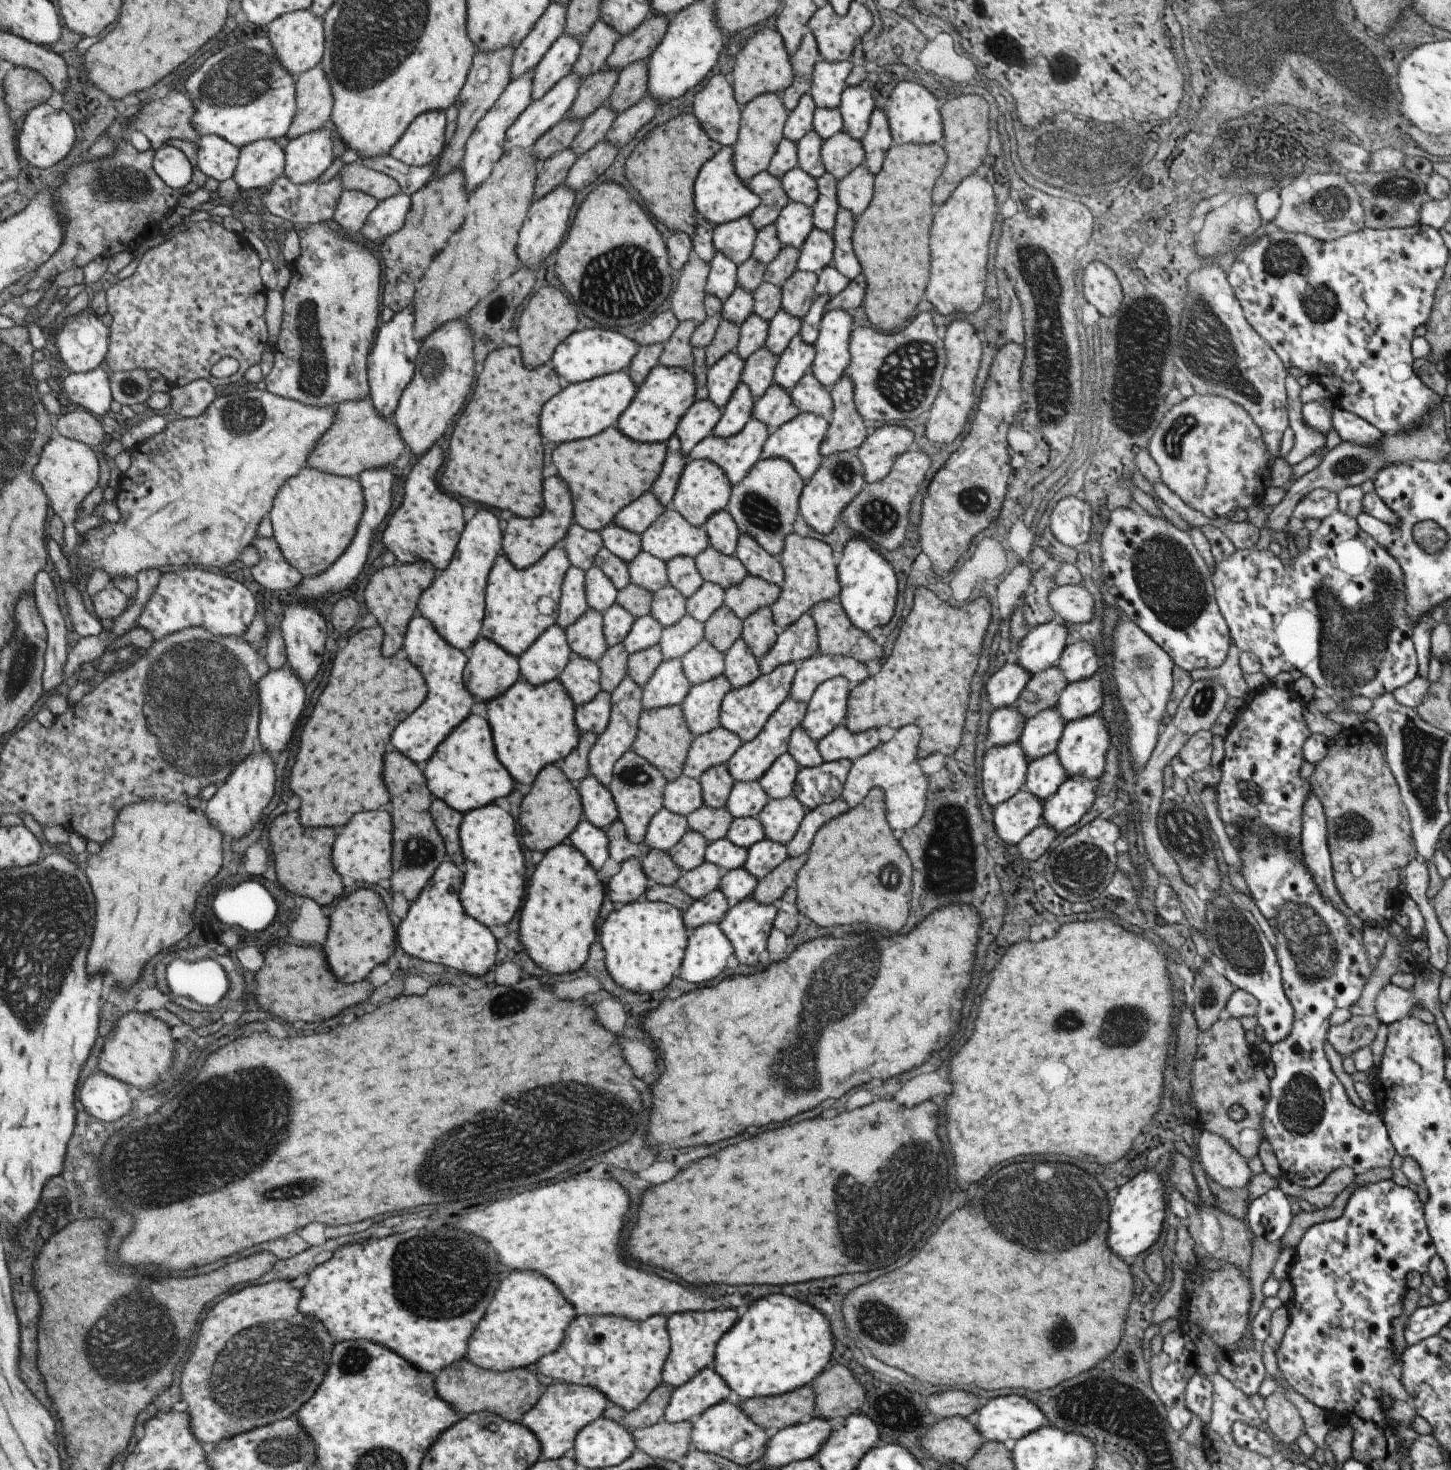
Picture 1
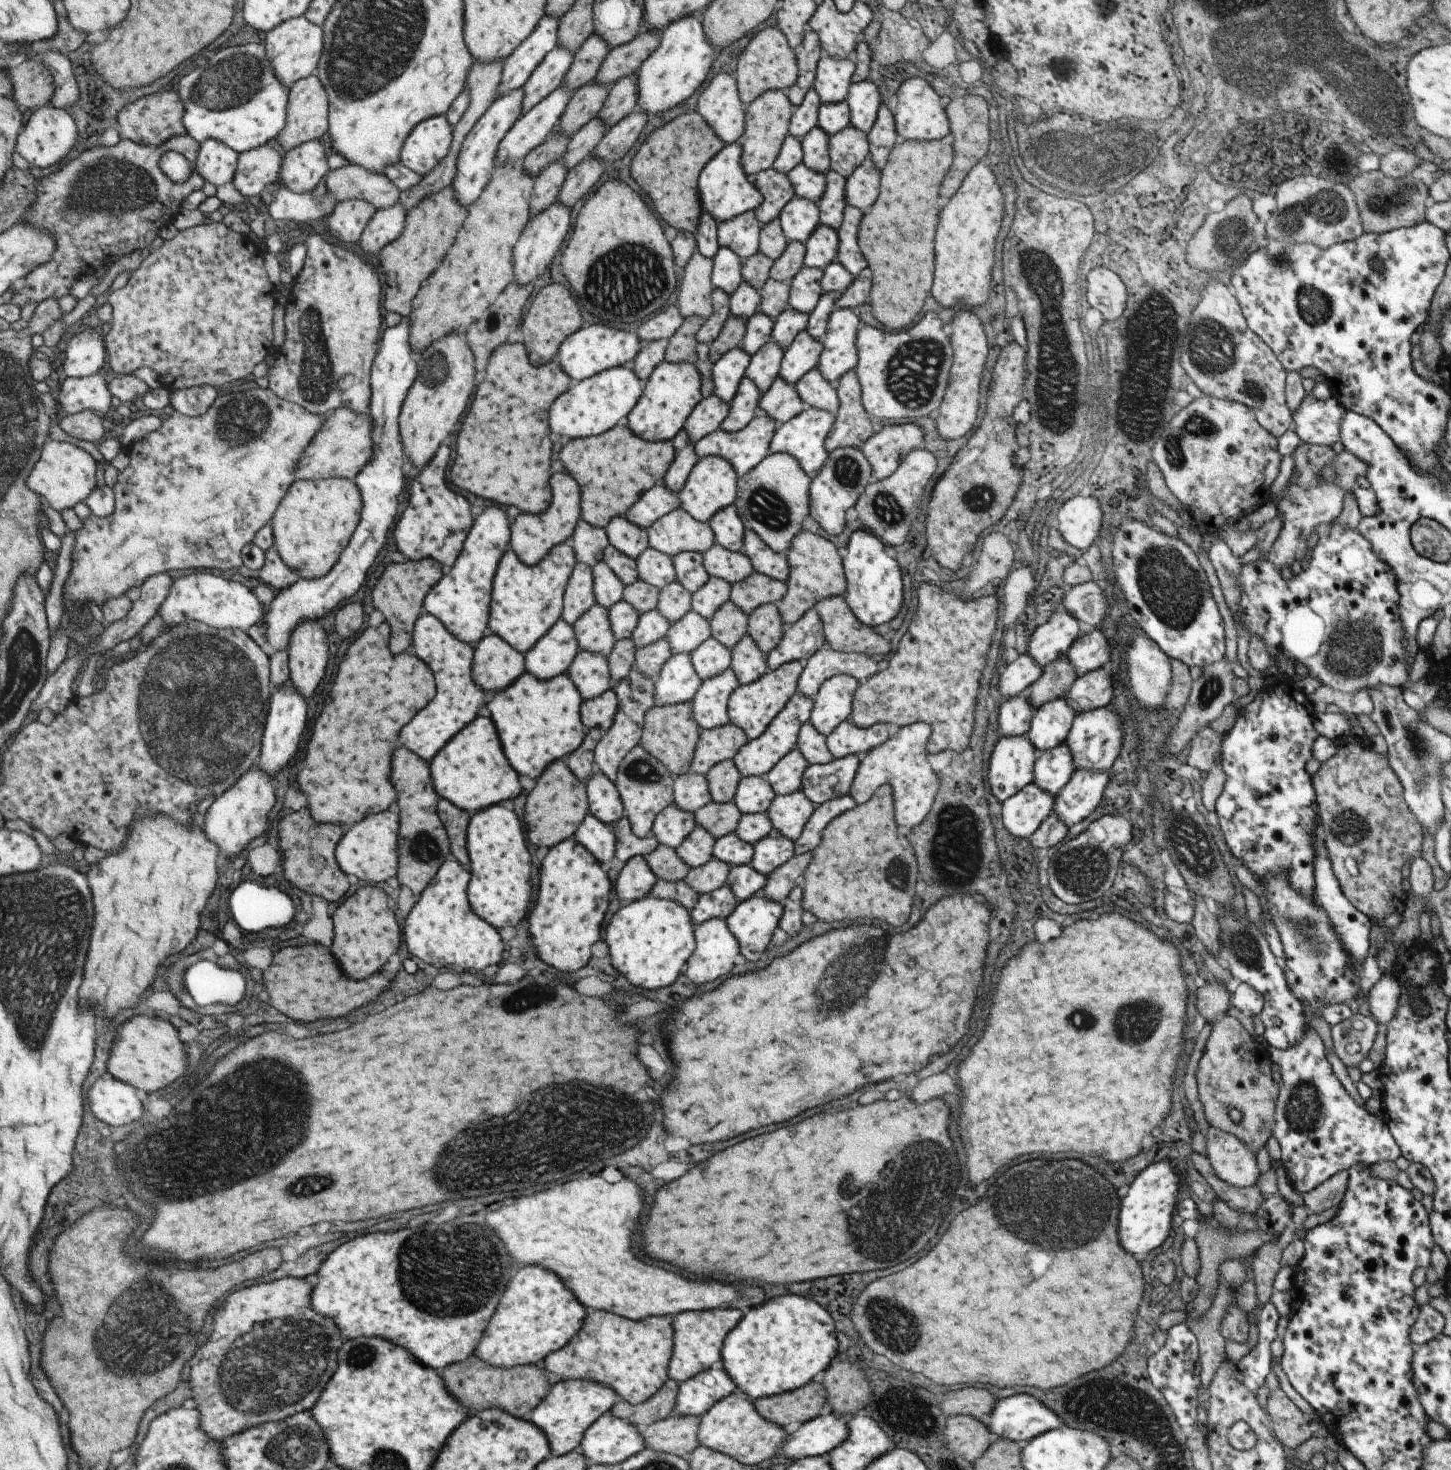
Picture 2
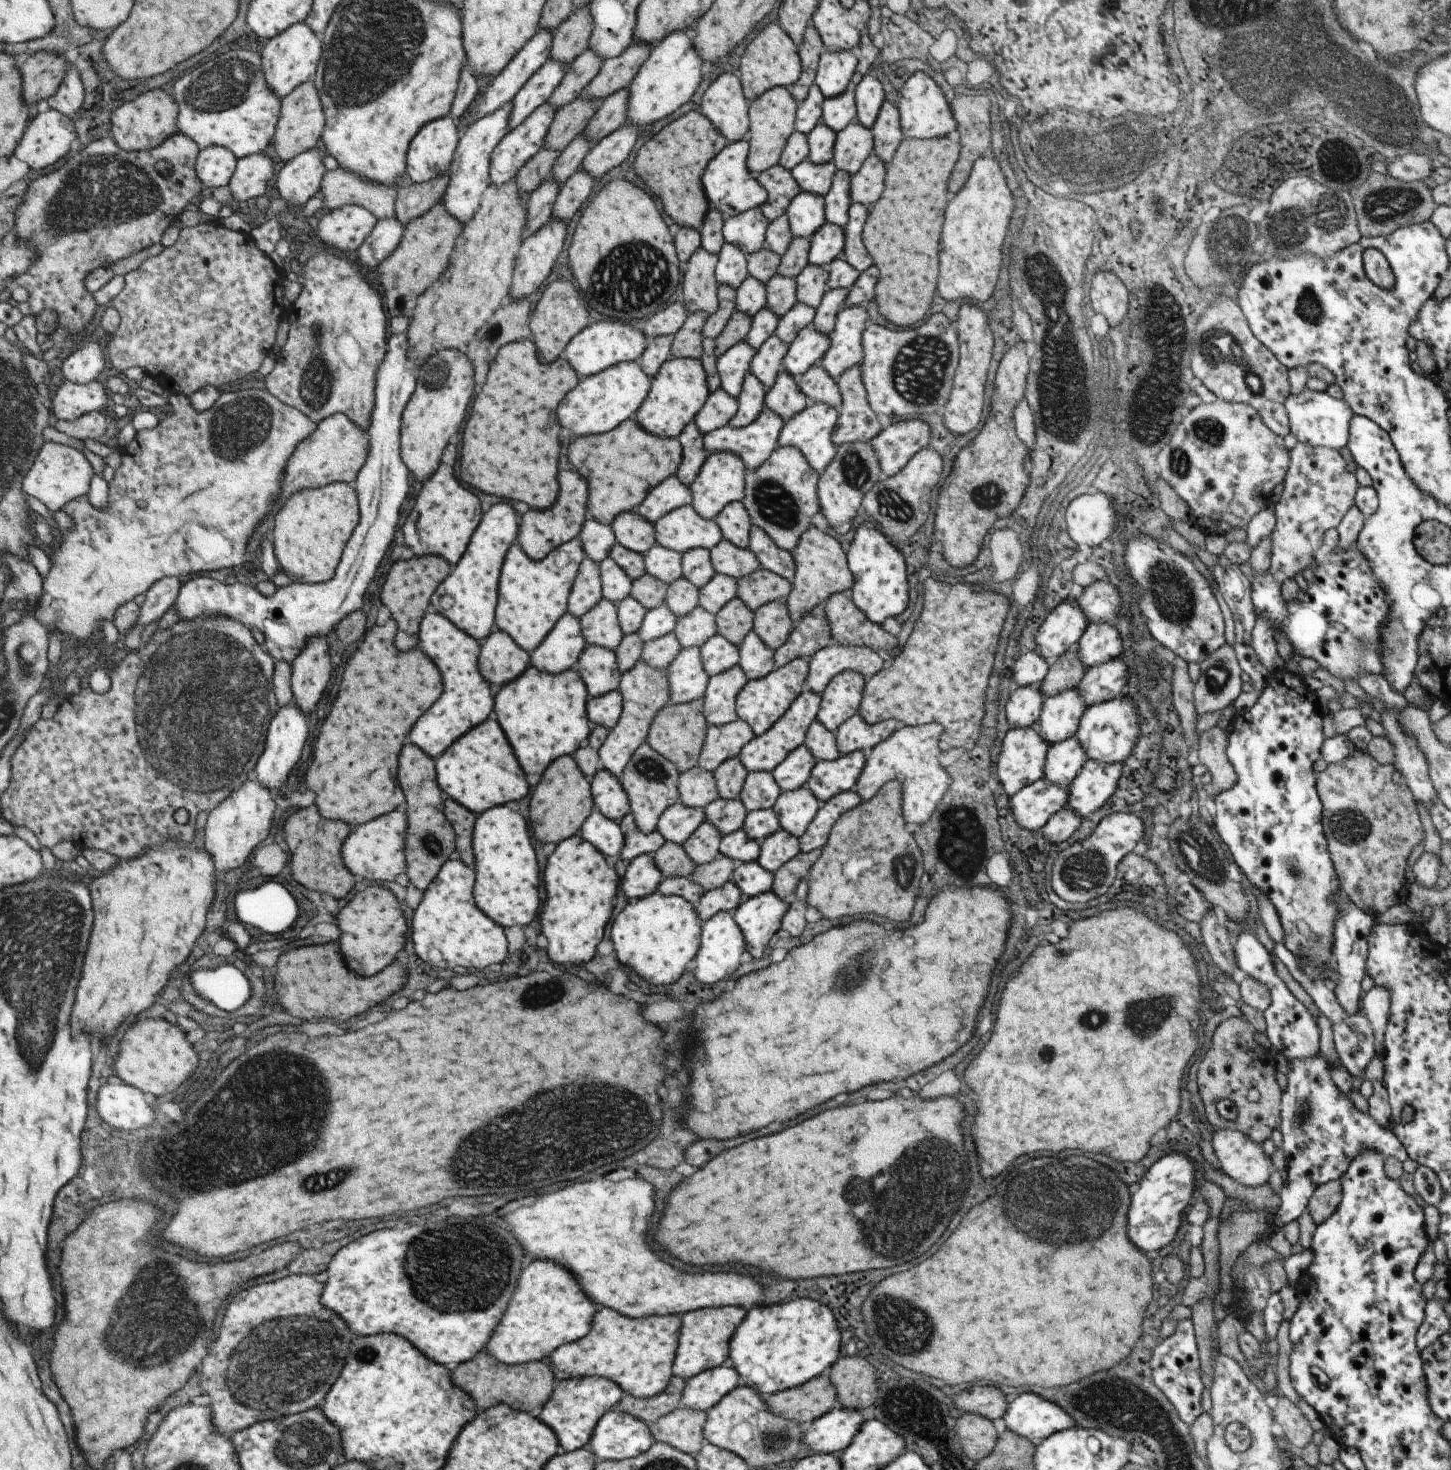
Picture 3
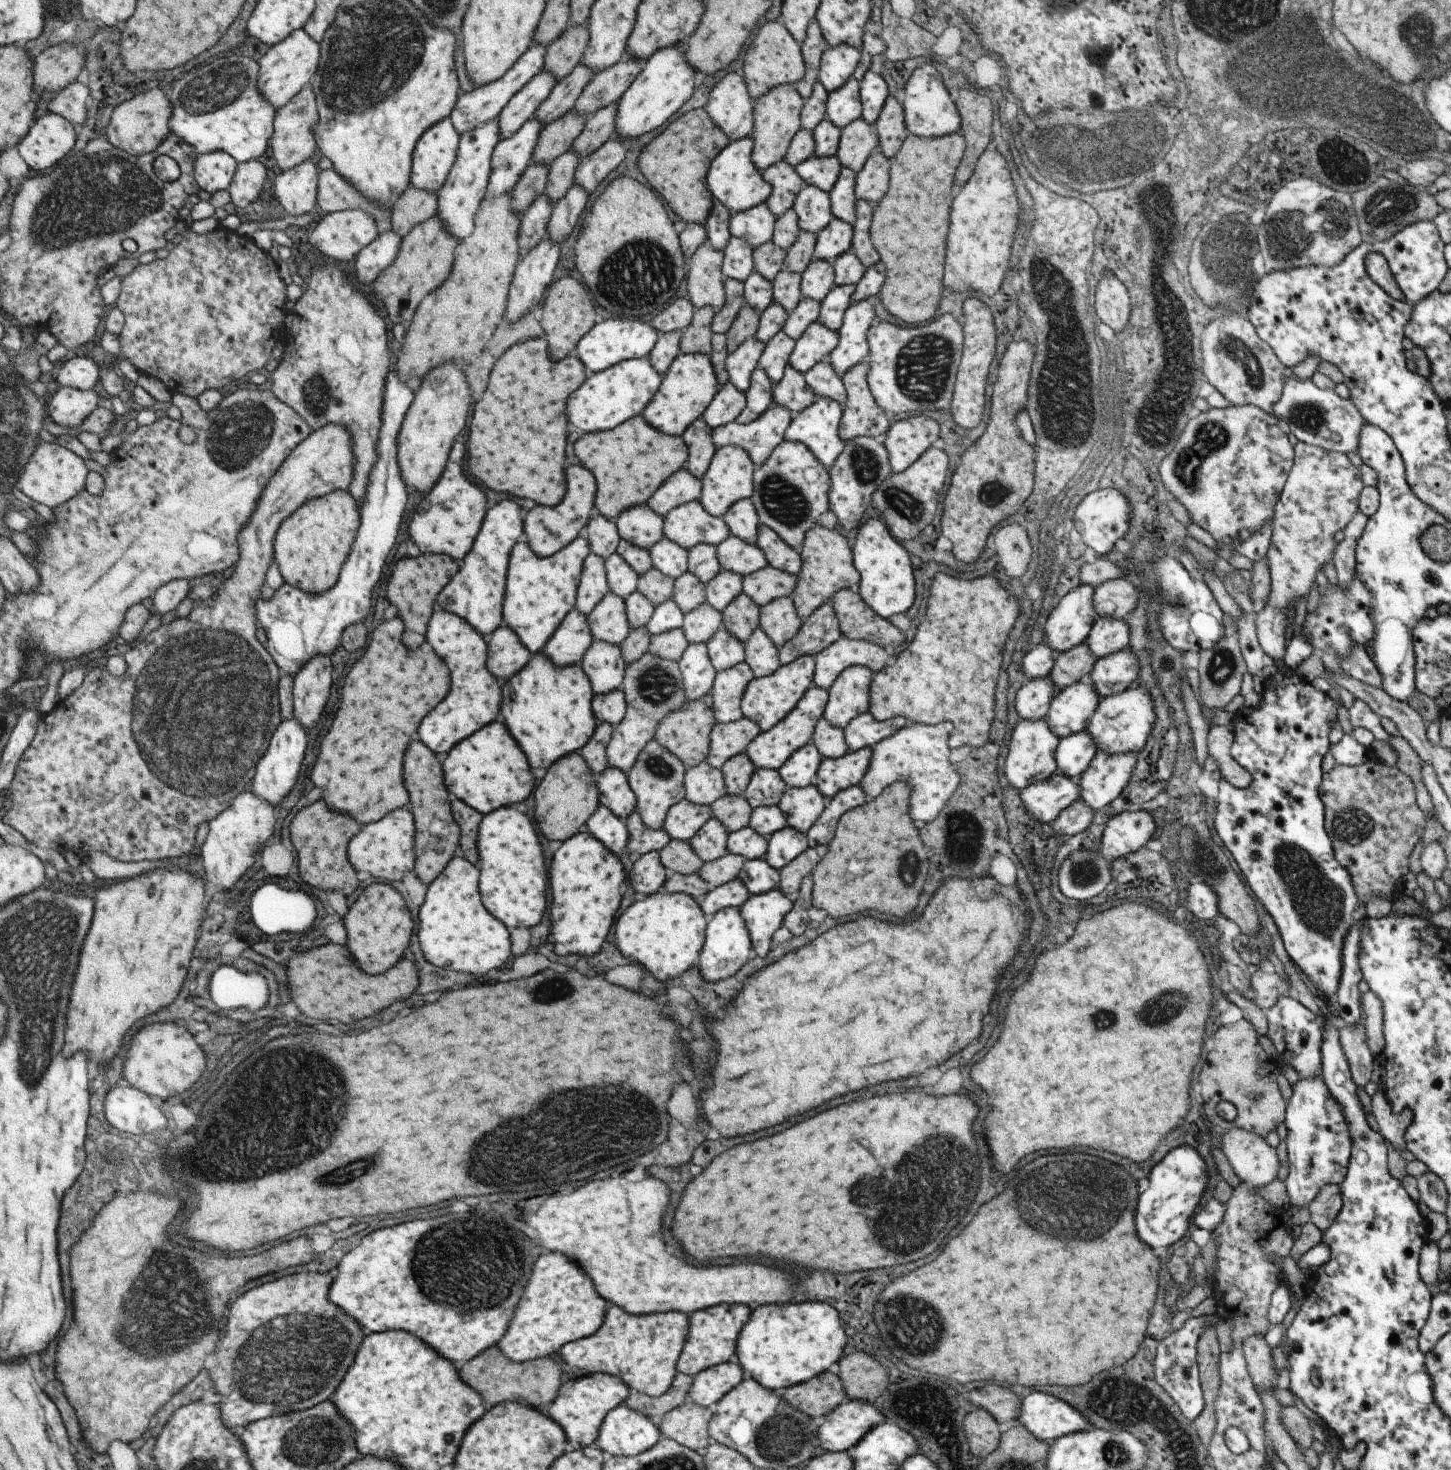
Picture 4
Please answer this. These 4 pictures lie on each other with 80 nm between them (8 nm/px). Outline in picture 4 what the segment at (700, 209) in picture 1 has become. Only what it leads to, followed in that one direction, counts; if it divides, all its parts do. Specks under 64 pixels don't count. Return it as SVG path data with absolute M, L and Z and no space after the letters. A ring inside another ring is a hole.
M752 136L730 141L710 162L706 172L706 183L713 199L717 199L728 211L733 213L744 211L760 202L766 202L771 192L771 185L760 175L751 162L750 154L754 145Z

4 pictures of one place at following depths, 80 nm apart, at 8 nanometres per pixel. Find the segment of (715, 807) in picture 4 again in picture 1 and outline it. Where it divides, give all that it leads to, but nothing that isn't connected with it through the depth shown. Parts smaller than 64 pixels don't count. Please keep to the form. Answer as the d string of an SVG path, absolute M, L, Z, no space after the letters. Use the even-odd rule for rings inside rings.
M703 804L686 816L689 830L697 831L709 843L725 837L733 819L725 807L711 808Z

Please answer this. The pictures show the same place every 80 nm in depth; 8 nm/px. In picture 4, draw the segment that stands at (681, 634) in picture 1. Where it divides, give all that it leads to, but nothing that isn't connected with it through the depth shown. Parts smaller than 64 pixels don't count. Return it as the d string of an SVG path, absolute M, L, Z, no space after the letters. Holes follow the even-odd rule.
M705 602L684 614L680 629L688 643L705 643L721 628L722 614Z

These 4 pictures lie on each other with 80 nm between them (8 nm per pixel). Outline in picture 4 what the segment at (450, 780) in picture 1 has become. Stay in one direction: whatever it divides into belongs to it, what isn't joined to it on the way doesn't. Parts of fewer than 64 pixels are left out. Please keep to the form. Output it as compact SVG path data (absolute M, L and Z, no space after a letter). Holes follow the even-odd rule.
M491 721L485 728L453 746L440 758L443 782L451 797L457 797L482 815L499 807L525 800L533 790L534 778L522 750L509 738L503 723Z

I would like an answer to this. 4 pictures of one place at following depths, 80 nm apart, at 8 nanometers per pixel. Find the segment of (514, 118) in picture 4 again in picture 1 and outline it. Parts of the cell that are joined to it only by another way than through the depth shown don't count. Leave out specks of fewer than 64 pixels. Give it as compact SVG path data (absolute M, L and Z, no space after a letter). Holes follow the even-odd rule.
M561 34L532 70L531 100L541 98L570 72L580 51L581 40Z

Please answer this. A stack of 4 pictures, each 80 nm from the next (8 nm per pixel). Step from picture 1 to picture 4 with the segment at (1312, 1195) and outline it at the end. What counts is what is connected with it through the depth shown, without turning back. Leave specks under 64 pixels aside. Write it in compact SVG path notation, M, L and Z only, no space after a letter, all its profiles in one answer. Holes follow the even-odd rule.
M1323 1185L1313 1200L1307 1205L1310 1212L1310 1222L1321 1232L1327 1230L1337 1216L1342 1200L1340 1199L1340 1185Z

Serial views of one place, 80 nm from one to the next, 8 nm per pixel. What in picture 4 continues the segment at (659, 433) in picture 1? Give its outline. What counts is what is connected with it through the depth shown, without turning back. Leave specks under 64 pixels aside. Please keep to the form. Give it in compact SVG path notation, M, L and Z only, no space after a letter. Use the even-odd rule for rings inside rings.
M705 353L679 354L670 363L662 375L661 384L651 400L645 405L641 416L654 428L679 436L707 408L711 399L717 394L720 384L710 358Z

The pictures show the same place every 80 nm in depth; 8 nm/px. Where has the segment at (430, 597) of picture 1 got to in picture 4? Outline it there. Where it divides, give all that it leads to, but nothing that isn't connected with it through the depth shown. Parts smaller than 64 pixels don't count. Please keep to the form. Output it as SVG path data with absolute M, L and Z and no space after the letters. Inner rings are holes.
M501 500L493 506L483 517L480 529L474 538L469 552L463 557L463 566L448 580L434 600L443 610L456 614L465 619L483 637L489 636L502 621L502 602L504 601L504 588L507 563L512 546L519 540L524 532L523 516L519 518L519 506L511 500Z

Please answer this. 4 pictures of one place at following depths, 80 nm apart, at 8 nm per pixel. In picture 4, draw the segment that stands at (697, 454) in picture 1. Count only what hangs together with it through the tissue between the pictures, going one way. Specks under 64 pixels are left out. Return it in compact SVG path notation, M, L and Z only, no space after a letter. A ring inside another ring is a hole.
M773 404L751 422L731 421L716 426L712 429L711 440L716 448L725 445L740 446L757 468L784 440L785 429L792 419L790 416L790 412L785 407Z

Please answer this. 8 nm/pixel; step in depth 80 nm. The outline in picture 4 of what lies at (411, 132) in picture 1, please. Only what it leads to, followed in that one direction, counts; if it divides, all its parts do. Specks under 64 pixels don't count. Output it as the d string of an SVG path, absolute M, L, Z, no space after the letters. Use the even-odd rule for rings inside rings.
M448 117L430 126L415 143L409 186L432 193L439 190L455 160L458 140Z

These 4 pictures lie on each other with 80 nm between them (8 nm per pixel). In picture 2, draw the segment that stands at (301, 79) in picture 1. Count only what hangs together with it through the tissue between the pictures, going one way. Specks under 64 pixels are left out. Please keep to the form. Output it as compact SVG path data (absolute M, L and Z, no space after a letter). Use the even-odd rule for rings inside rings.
M316 74L309 78L296 82L290 90L288 102L288 120L284 130L277 136L276 140L282 147L281 152L289 153L298 146L306 142L314 141L316 138L323 137L328 130L328 97L324 87L321 86L320 79Z

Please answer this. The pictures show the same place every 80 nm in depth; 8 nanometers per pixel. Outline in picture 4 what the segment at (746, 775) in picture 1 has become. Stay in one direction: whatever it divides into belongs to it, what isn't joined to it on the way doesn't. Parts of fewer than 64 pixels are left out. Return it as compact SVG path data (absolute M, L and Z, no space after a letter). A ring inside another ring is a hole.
M809 686L797 704L775 726L769 730L761 731L745 747L744 753L753 763L754 768L777 770L798 748L807 744L814 731L819 717L822 716L824 706L828 699L828 692L822 688Z

